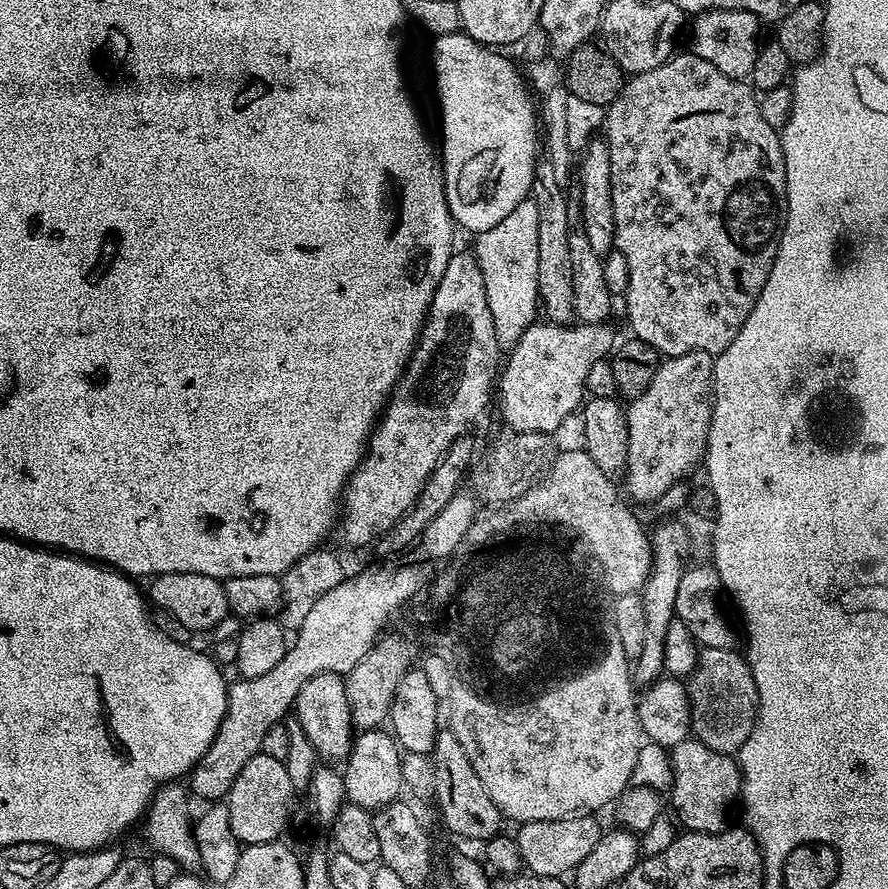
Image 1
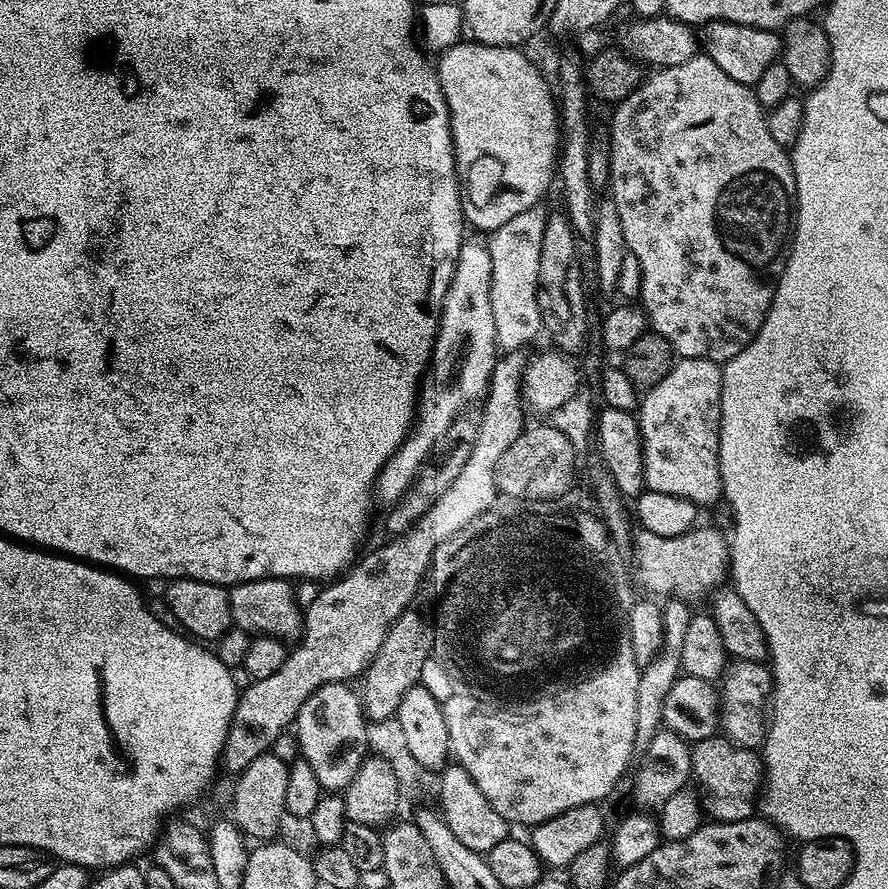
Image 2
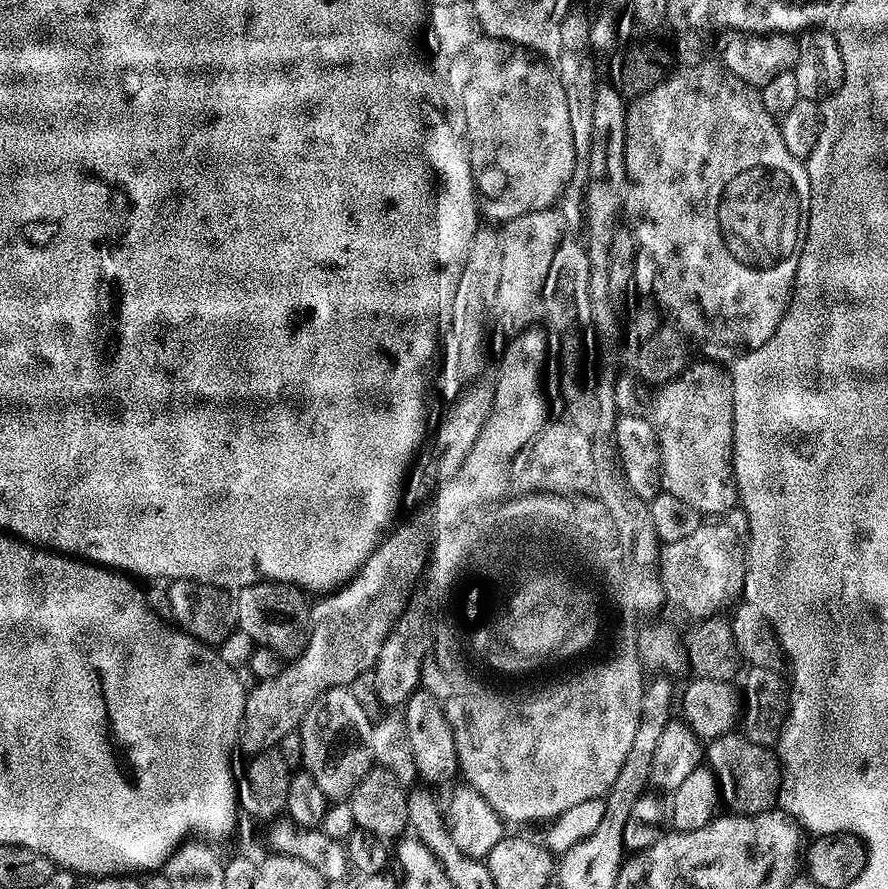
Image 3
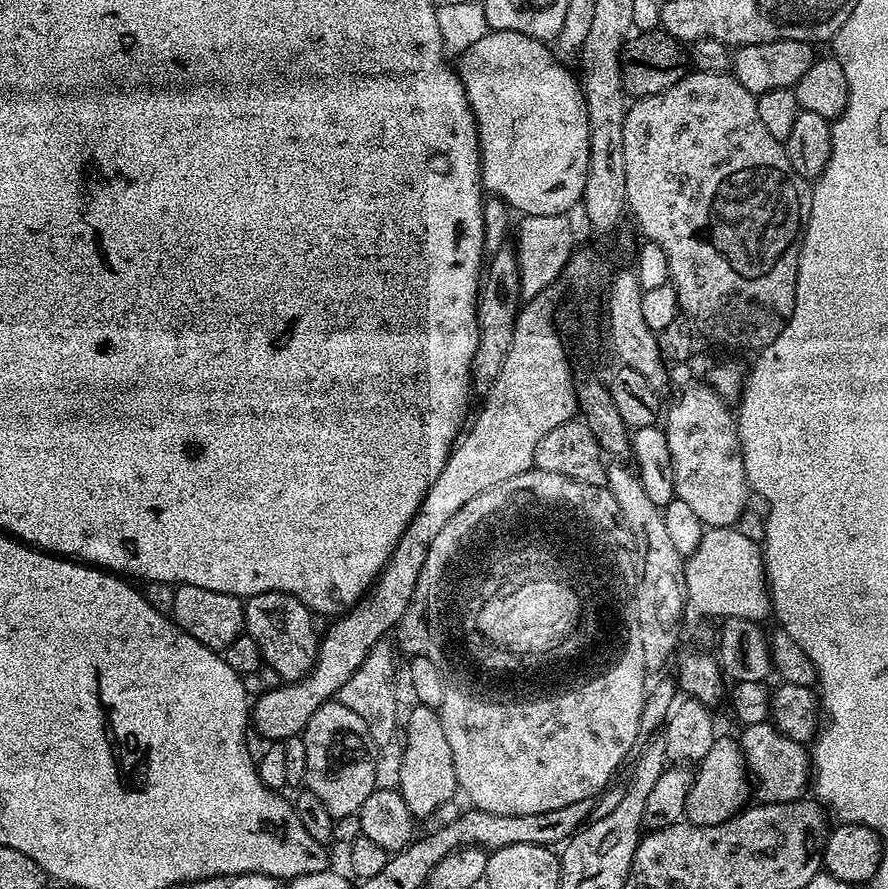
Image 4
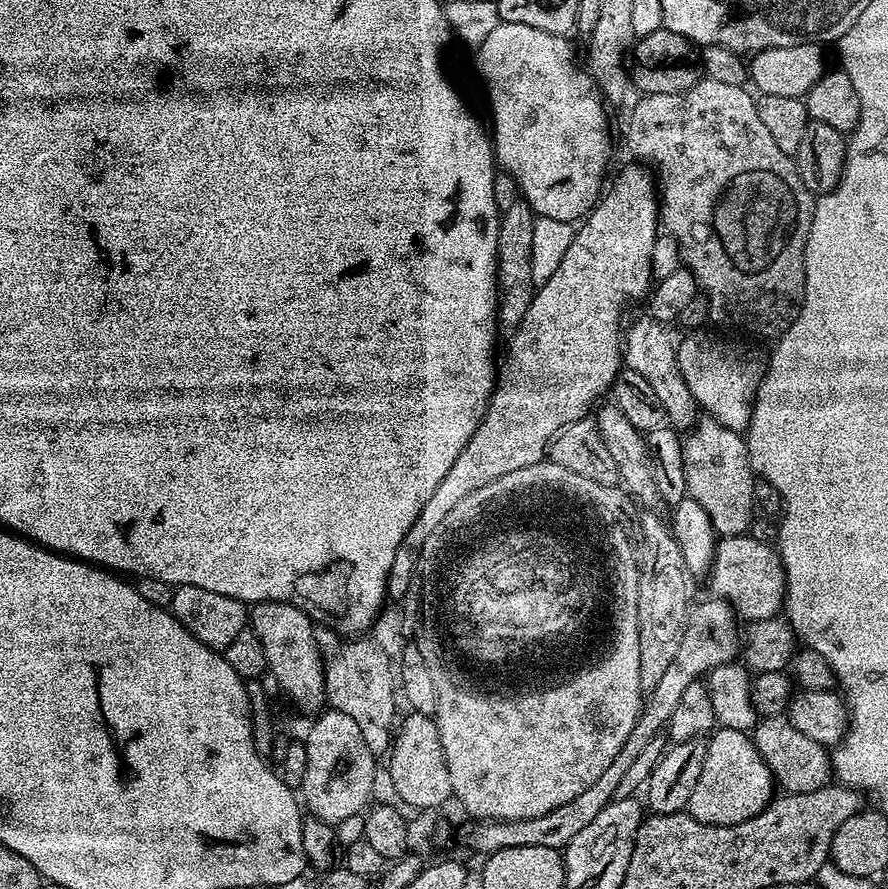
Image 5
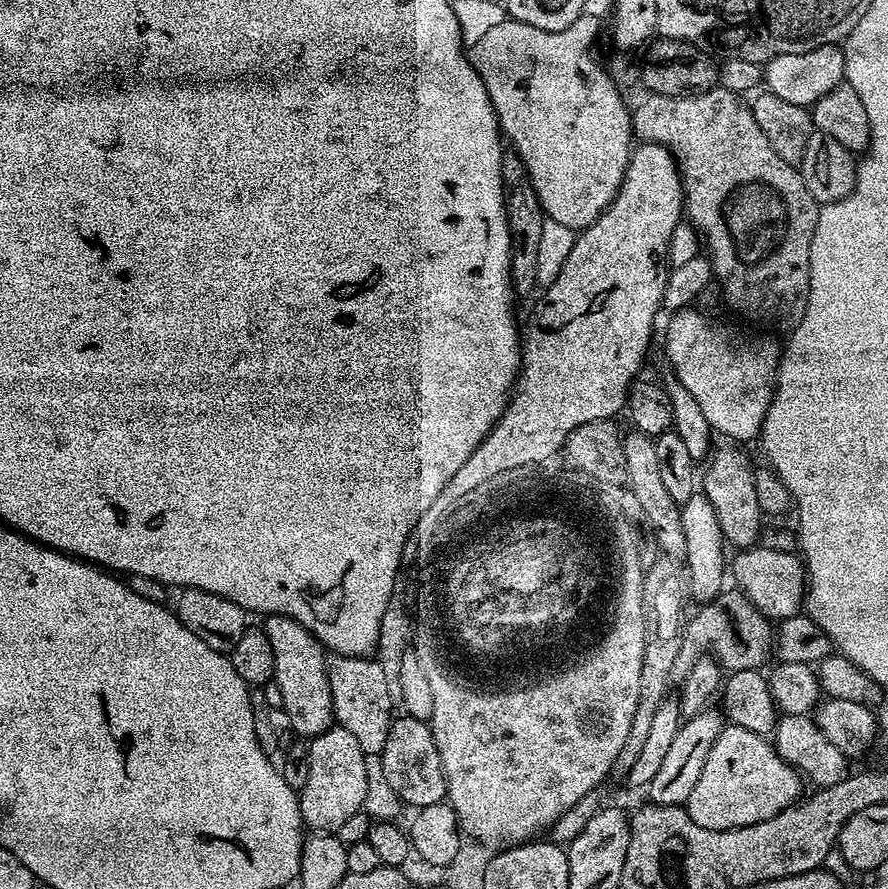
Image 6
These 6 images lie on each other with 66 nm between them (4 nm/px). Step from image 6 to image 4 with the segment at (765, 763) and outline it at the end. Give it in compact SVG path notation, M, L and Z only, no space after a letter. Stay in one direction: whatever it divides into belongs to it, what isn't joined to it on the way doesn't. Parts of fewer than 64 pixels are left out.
M718 738L714 746L710 746L708 753L698 762L686 798L684 815L689 824L698 826L721 824L735 816L749 803L748 796L750 800L750 777L739 743L735 739Z

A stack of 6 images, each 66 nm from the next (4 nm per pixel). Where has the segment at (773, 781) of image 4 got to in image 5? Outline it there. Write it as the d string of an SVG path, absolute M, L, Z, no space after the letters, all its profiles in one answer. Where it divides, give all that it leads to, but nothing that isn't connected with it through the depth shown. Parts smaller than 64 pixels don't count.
M787 715L765 716L752 729L751 738L756 745L758 754L766 762L766 766L772 771L772 779L780 784L785 793L789 792L813 792L819 788L828 787L833 779L832 758L829 749L823 744L814 742L814 738L806 738L802 730L798 730Z

